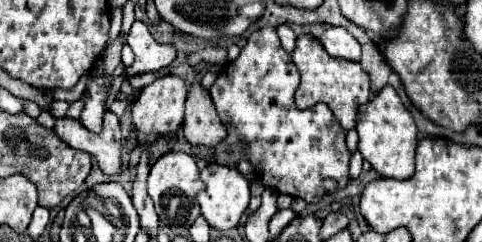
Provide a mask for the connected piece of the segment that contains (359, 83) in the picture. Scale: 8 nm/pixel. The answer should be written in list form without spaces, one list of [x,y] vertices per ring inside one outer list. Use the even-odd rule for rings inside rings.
[[[311,35],[297,37],[291,57],[301,73],[301,83],[295,93],[295,105],[301,109],[309,109],[317,103],[327,103],[343,129],[355,129],[357,107],[373,97],[369,89],[369,75],[361,69],[361,65],[355,61],[329,57],[325,49],[321,49],[321,43]]]

